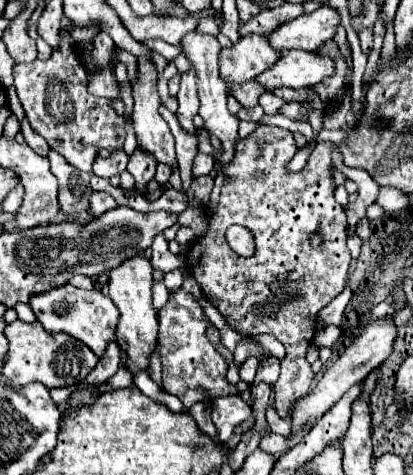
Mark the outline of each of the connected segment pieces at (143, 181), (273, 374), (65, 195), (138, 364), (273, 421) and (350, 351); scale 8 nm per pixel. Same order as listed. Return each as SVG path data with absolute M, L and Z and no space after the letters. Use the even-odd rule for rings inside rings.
M137 149L127 165L127 171L135 177L135 189L141 195L147 195L147 183L153 181L156 173L157 162L152 155L143 153L141 149Z
M269 357L259 365L259 373L257 373L257 379L255 379L253 385L257 385L259 381L265 381L265 383L273 385L277 381L277 377L279 377L279 359Z
M49 151L49 161L51 161L51 171L57 177L59 183L59 207L63 213L71 215L75 223L89 223L93 217L87 213L89 207L89 173L77 171L75 167L69 167L65 159L57 151Z
M139 255L137 259L129 259L109 273L107 293L121 313L119 327L117 327L117 343L127 353L129 357L127 369L133 375L137 375L139 371L149 371L149 359L157 349L159 321L157 321L157 311L153 309L153 303L151 303L151 281L153 281L151 271L153 267L149 259L145 255Z
M269 405L269 409L267 409L267 421L269 421L269 425L271 425L271 429L273 429L275 433L279 433L279 435L283 435L283 437L289 437L289 435L291 435L291 423L283 421L271 405Z
M385 315L383 319L373 319L367 323L367 327L363 329L363 333L345 349L345 353L333 363L333 367L329 367L325 371L325 375L321 377L319 385L305 395L301 401L297 401L297 405L293 407L291 413L291 423L293 423L293 435L297 431L301 431L307 423L315 423L319 415L323 415L325 411L329 411L329 407L333 407L341 395L353 385L363 381L375 367L379 367L393 351L393 343L397 337L397 327L393 323L393 315Z

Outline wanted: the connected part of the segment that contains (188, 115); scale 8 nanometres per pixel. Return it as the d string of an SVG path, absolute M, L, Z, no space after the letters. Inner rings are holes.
M191 69L189 73L181 75L181 89L177 93L177 101L179 101L179 109L177 109L177 121L181 125L181 129L185 129L185 133L195 135L195 125L193 125L193 117L199 111L199 99L197 99L197 75L195 69Z

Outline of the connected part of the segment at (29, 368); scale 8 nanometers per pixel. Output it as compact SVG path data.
M13 321L5 327L5 335L9 339L9 353L5 359L3 375L11 385L27 385L31 381L39 381L49 389L71 387L85 381L85 377L93 371L93 367L99 361L93 355L93 351L85 347L85 343L71 339L65 333L47 333L39 321Z

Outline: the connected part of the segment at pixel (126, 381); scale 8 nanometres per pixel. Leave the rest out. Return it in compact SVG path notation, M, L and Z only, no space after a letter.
M119 369L117 371L117 375L115 375L115 385L109 385L109 387L113 387L113 389L123 389L123 387L131 387L131 383L133 383L133 375L127 371L127 369Z

